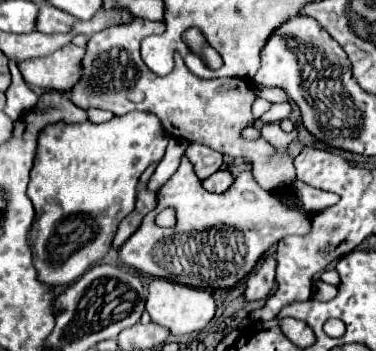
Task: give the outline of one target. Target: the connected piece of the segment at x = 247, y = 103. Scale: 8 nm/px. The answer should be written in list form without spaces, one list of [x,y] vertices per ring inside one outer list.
[[[134,17],[124,27],[108,27],[92,35],[86,47],[86,57],[82,61],[82,81],[66,93],[68,99],[82,109],[96,107],[112,111],[114,115],[150,111],[160,117],[164,131],[176,139],[202,143],[230,157],[250,159],[262,189],[274,191],[290,185],[296,179],[292,157],[288,153],[278,153],[266,141],[248,141],[242,137],[242,131],[254,123],[252,103],[256,95],[252,91],[252,81],[240,77],[200,79],[188,71],[178,51],[174,53],[174,71],[158,77],[150,73],[140,59],[140,41],[150,33],[164,33],[164,23]]]

